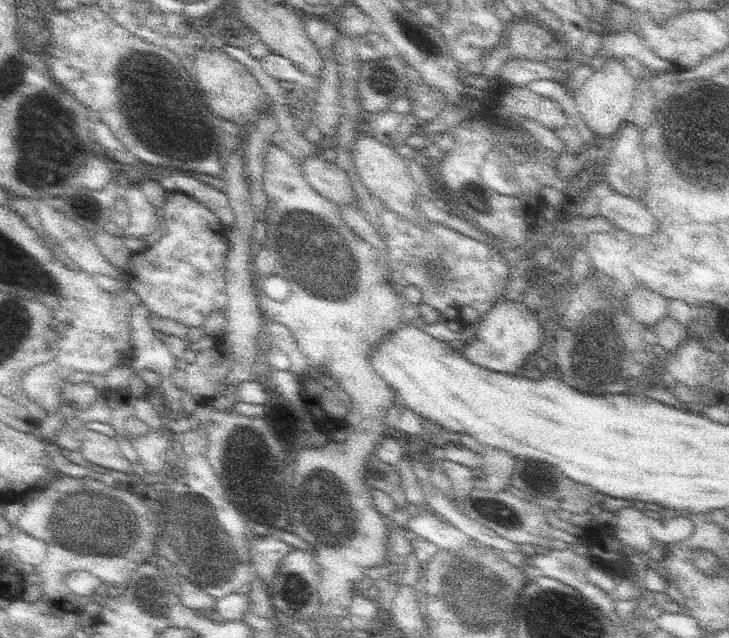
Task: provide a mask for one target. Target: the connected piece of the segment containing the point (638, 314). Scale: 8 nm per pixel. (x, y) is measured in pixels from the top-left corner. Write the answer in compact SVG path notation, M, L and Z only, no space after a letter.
M637 288L629 296L629 316L633 316L645 328L649 326L649 330L653 330L653 326L657 326L663 318L669 316L667 304L669 304L667 298Z

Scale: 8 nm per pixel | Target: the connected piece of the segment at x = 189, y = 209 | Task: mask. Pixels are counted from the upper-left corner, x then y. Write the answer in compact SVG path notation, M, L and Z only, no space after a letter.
M167 192L163 212L165 234L151 240L147 248L133 252L125 266L125 280L151 314L201 328L213 312L225 314L227 308L225 260L229 240L213 212L183 192Z

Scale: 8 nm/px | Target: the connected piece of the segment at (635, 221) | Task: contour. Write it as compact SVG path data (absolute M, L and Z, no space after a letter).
M609 194L597 200L597 214L615 224L617 230L625 230L635 238L637 236L653 238L659 232L659 224L647 212L647 208L641 202L625 198L621 194Z

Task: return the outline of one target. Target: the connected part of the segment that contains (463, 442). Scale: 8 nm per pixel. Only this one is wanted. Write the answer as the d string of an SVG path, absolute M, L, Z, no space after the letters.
M461 434L459 436L459 446L473 450L475 454L481 456L481 472L479 476L485 478L487 482L487 490L491 492L503 492L509 484L511 484L511 474L513 474L513 466L517 462L517 456L507 454L507 450L495 448L495 446L485 446L479 440L471 438L469 434Z

